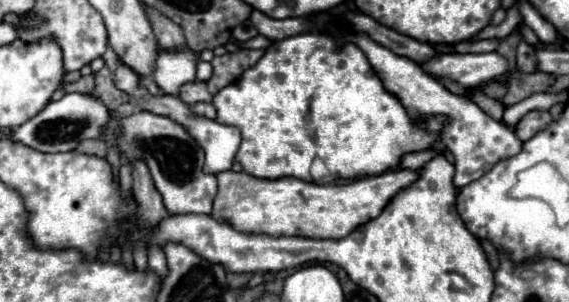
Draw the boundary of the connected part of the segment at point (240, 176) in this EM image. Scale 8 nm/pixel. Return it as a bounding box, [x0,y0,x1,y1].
[211,171,417,239]

